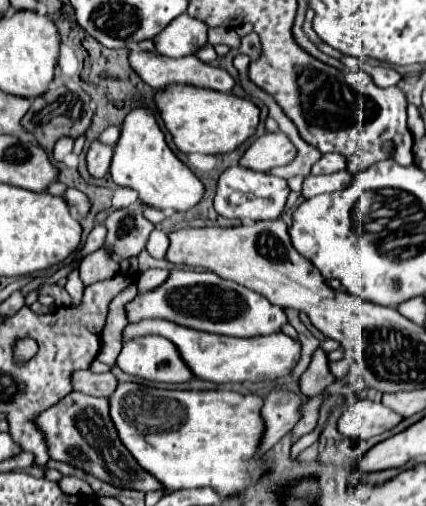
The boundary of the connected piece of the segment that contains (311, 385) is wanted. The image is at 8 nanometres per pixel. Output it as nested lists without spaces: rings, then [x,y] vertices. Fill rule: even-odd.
[[[318,346],[312,354],[312,362],[310,362],[308,370],[300,378],[300,390],[306,396],[316,396],[316,394],[322,394],[334,382],[336,382],[336,376],[328,368],[328,356]]]

